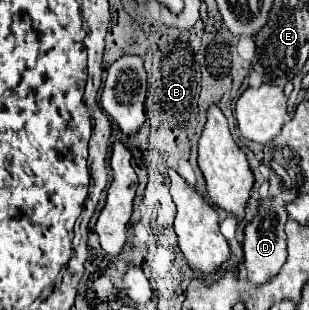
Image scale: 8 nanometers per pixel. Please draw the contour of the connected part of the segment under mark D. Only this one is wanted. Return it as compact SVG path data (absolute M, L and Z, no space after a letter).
M264 196L260 198L260 206L258 206L258 214L246 224L244 230L244 266L248 270L248 280L254 284L264 284L268 280L272 280L280 268L284 266L286 260L286 232L284 226L288 222L288 214L286 214L286 204L272 198L272 196Z

